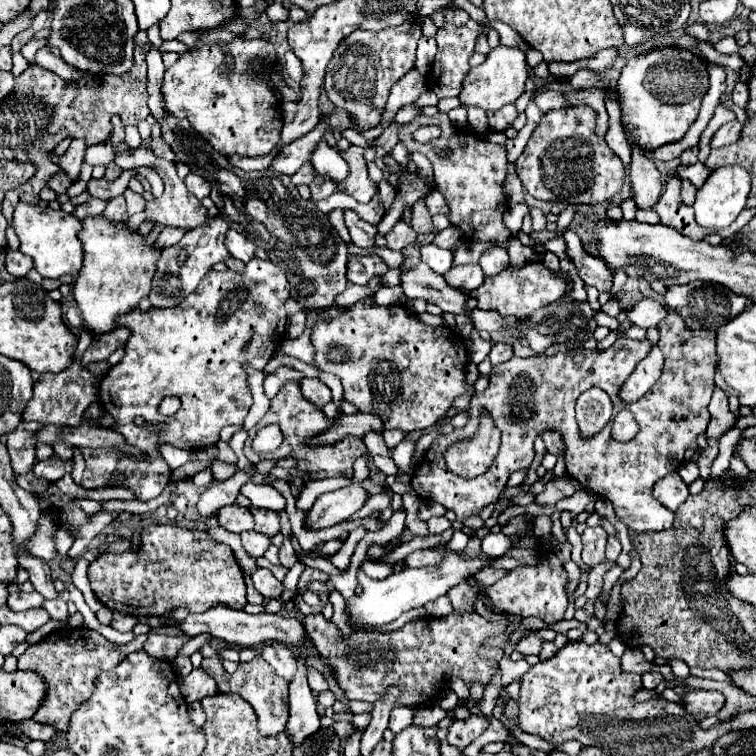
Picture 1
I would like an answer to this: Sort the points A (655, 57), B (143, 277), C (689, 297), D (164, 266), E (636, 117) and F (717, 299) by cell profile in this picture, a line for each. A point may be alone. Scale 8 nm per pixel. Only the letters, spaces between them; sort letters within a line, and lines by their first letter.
A E
B
C F
D

